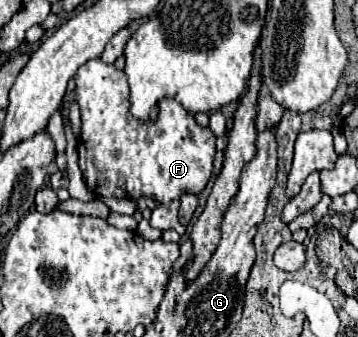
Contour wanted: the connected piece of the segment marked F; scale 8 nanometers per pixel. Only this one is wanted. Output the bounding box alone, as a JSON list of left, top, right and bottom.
[74,59,216,205]

